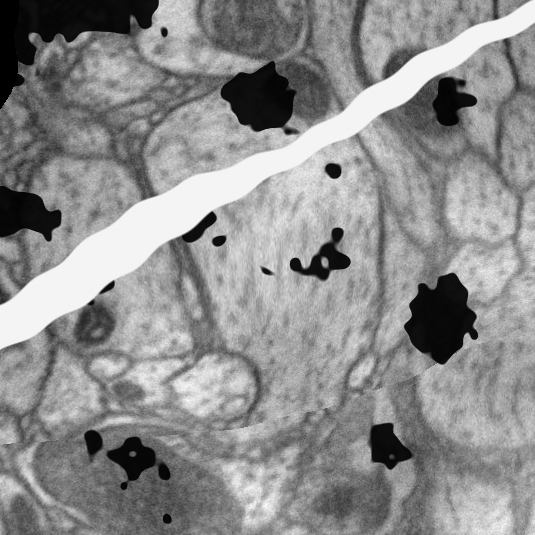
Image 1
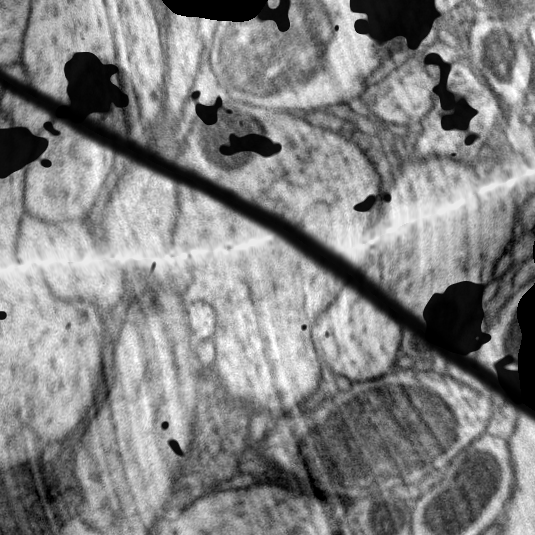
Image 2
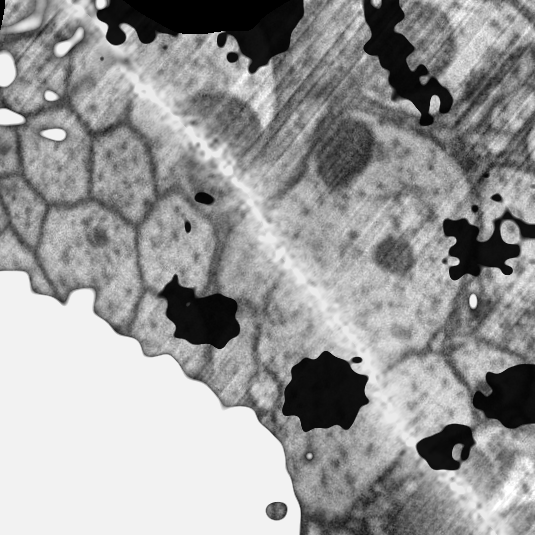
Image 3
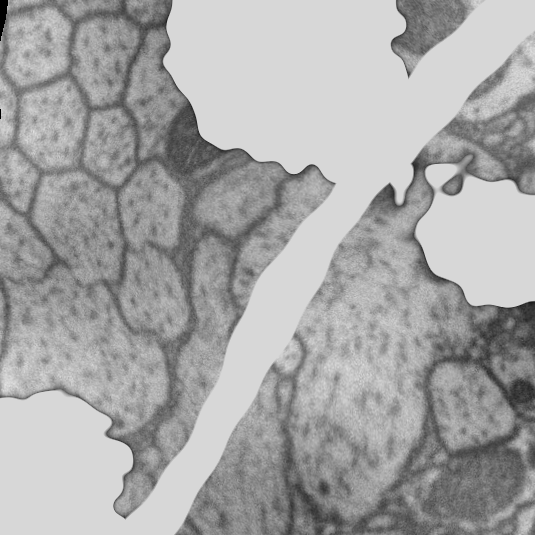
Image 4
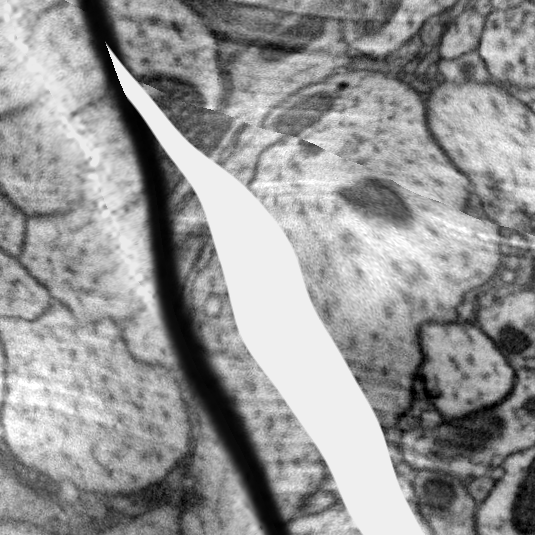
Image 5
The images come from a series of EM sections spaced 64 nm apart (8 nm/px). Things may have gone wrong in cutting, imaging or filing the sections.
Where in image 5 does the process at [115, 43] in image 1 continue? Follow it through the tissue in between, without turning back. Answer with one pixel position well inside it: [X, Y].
[462, 35]

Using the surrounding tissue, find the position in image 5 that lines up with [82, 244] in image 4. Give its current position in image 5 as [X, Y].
[84, 274]

